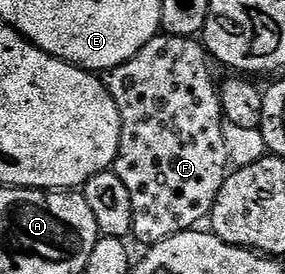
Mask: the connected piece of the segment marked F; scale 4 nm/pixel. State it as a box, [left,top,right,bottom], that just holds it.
[105,33,230,247]

